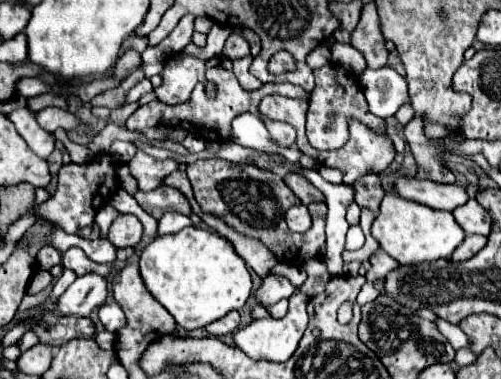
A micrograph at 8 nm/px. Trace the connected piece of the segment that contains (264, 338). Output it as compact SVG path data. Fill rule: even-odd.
M298 292L290 298L290 310L284 318L274 320L274 318L260 318L250 322L246 328L238 330L234 340L240 350L244 350L250 358L254 360L272 360L272 362L286 362L298 348L300 338L304 336L304 330L308 326L308 312L306 312L308 296Z

